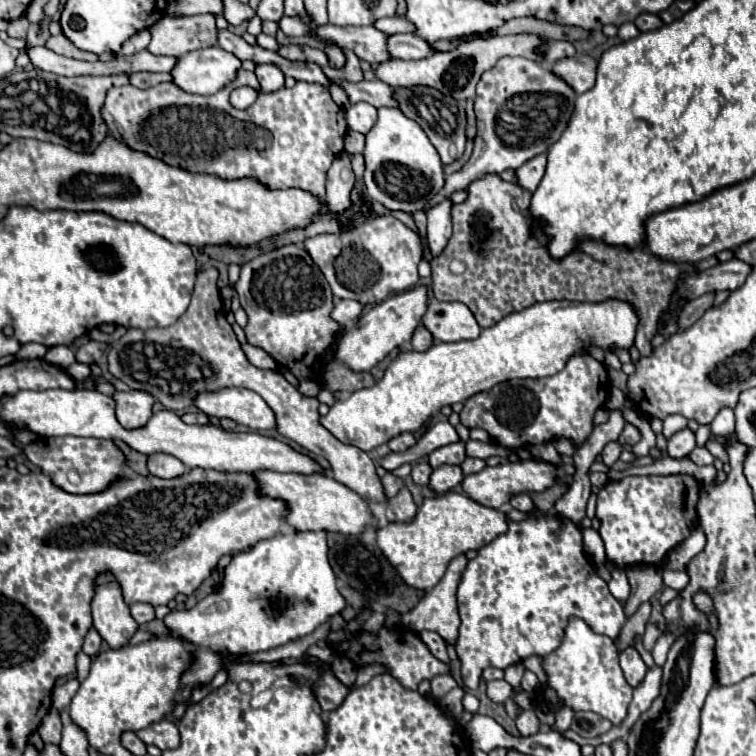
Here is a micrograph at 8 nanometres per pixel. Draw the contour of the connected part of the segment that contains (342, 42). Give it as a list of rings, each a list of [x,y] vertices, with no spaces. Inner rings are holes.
[[[328,23],[318,29],[318,39],[352,49],[360,59],[370,63],[384,63],[390,59],[388,37],[388,33],[376,27],[336,27]]]

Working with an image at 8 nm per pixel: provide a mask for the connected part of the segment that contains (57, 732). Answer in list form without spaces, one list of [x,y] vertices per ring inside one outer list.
[[[52,707],[46,713],[46,717],[42,719],[42,723],[38,727],[38,733],[44,743],[59,745],[60,737],[62,737],[62,721],[60,721],[60,711],[56,707]]]

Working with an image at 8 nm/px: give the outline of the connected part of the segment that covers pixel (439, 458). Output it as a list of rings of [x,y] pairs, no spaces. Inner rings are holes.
[[[458,441],[458,443],[452,443],[452,445],[446,445],[446,447],[440,447],[436,451],[432,451],[428,457],[430,457],[430,467],[432,469],[438,469],[440,465],[462,465],[464,459],[466,459],[466,453],[464,453],[464,445],[466,441]]]

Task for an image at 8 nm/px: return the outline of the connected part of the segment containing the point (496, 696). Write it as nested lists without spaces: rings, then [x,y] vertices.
[[[504,679],[490,681],[488,687],[486,687],[486,691],[488,691],[488,697],[492,701],[496,701],[496,703],[504,703],[506,699],[512,697],[512,685],[508,681],[504,681]]]

